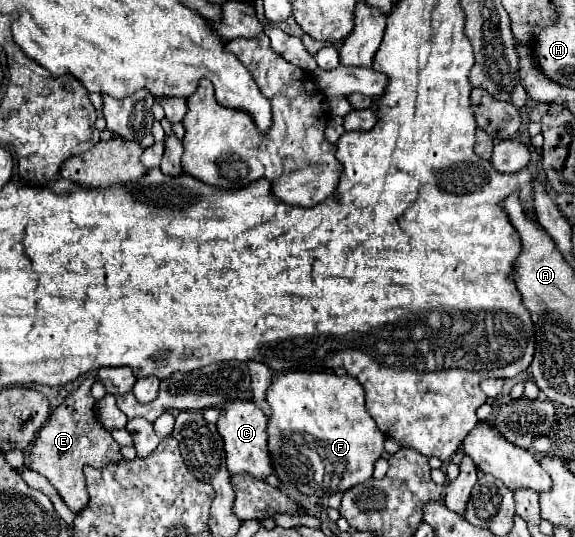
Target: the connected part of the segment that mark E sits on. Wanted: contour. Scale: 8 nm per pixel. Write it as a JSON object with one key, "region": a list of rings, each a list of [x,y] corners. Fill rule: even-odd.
{"region":[[[87,378],[61,406],[53,410],[49,422],[39,430],[37,438],[33,440],[27,458],[27,466],[51,482],[51,486],[59,492],[71,512],[81,512],[89,500],[83,466],[89,464],[93,468],[103,468],[111,462],[123,460],[121,446],[113,440],[111,432],[107,432],[95,416],[95,400],[89,392],[95,380],[97,378]]]}

